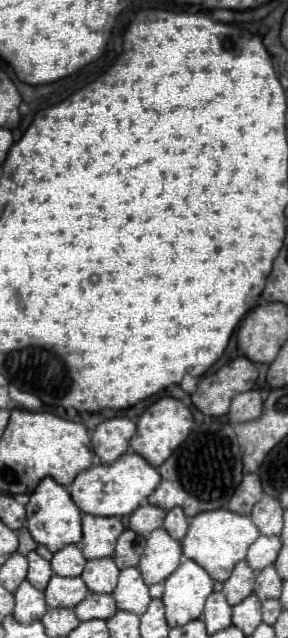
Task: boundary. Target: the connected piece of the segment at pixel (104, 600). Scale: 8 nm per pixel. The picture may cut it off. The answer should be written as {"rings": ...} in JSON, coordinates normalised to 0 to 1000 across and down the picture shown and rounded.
{"rings":[[[309,931],[281,947],[260,950],[274,972],[378,972],[406,959],[399,937],[385,931]]]}

